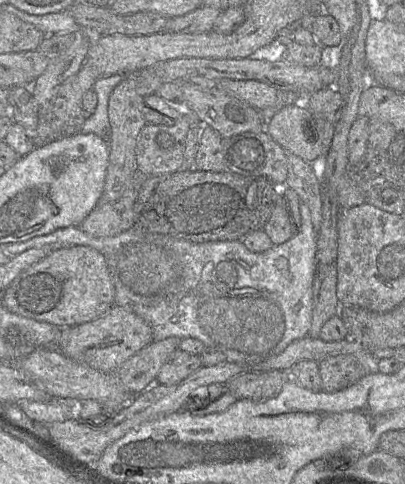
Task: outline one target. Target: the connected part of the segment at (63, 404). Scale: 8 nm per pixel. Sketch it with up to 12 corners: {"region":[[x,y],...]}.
{"region":[[66,399],[20,400],[29,418],[50,424],[73,419]]}

